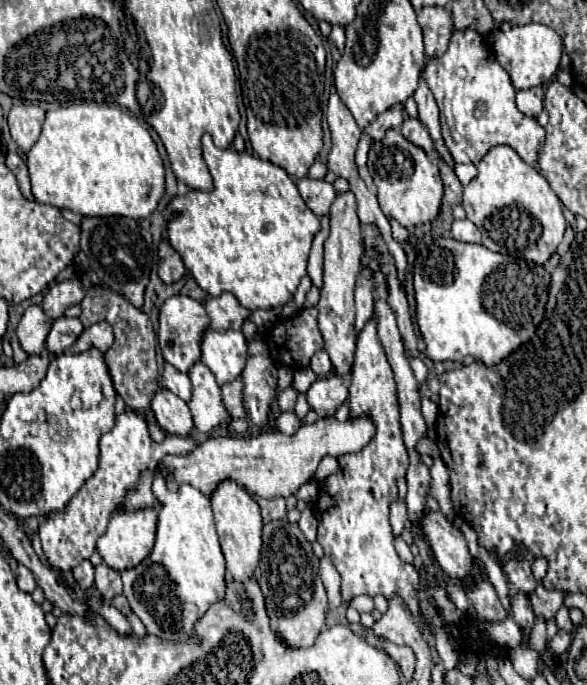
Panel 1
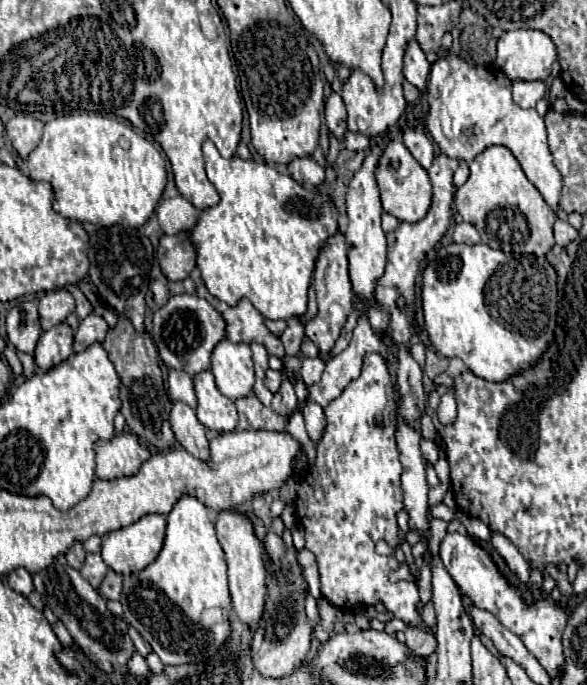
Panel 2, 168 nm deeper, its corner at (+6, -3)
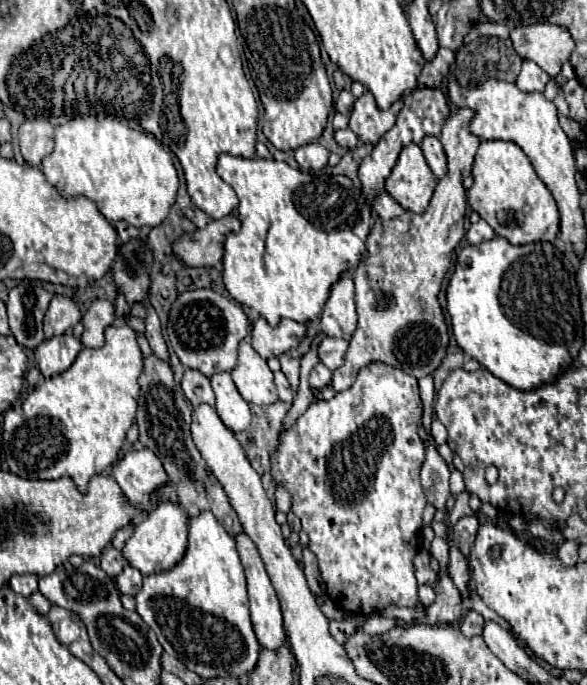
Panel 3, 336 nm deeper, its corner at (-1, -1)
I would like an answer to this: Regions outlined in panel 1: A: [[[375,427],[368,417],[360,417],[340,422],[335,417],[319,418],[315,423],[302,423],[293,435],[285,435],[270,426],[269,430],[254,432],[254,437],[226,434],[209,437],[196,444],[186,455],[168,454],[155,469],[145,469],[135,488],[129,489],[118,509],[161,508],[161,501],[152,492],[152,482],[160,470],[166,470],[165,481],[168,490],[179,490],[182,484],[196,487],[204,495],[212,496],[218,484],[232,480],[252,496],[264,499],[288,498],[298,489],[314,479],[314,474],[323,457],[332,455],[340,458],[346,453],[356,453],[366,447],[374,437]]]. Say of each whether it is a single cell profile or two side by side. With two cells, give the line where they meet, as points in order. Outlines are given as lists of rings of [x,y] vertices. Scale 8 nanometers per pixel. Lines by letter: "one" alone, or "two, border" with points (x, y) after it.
A: one

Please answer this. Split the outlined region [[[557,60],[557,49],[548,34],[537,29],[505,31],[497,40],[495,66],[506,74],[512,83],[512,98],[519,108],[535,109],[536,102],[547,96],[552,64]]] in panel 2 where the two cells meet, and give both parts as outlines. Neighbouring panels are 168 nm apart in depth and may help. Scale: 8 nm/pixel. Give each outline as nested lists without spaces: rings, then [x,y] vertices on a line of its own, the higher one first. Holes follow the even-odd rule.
[[[517,29],[505,31],[497,40],[495,66],[506,74],[513,83],[533,82],[541,80],[548,82],[552,64],[557,60],[557,49],[548,34],[537,29]]]
[[[545,81],[512,83],[512,98],[519,108],[535,109],[536,102],[547,96],[548,84]]]

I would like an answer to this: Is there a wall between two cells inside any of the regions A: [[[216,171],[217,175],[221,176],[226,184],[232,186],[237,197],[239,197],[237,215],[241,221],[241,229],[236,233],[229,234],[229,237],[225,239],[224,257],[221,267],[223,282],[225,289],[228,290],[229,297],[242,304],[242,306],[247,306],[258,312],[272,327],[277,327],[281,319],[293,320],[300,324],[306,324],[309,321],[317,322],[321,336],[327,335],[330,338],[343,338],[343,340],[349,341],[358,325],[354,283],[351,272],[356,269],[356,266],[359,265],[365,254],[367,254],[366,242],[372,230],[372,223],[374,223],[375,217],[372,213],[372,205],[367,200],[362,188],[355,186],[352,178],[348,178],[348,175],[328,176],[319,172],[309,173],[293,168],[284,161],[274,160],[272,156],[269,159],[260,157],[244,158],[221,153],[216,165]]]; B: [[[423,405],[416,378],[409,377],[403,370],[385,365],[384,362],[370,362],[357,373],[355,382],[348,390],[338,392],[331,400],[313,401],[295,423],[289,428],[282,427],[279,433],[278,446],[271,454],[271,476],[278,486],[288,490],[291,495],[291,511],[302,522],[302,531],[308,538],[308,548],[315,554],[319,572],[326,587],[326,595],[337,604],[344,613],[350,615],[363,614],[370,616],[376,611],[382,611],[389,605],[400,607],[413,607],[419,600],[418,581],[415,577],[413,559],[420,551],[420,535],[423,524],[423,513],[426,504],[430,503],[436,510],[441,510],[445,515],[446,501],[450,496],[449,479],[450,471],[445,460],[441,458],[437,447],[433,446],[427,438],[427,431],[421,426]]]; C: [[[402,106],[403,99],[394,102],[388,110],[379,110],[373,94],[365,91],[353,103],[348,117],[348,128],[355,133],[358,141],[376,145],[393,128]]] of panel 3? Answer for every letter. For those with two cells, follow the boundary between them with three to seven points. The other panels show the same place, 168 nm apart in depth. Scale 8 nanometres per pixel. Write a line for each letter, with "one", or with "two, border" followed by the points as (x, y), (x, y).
A: two, border (350, 272), (348, 270), (330, 288), (318, 323)
B: two, border (421, 426), (419, 435), (425, 446), (425, 458), (419, 471), (419, 480), (428, 502)
C: one

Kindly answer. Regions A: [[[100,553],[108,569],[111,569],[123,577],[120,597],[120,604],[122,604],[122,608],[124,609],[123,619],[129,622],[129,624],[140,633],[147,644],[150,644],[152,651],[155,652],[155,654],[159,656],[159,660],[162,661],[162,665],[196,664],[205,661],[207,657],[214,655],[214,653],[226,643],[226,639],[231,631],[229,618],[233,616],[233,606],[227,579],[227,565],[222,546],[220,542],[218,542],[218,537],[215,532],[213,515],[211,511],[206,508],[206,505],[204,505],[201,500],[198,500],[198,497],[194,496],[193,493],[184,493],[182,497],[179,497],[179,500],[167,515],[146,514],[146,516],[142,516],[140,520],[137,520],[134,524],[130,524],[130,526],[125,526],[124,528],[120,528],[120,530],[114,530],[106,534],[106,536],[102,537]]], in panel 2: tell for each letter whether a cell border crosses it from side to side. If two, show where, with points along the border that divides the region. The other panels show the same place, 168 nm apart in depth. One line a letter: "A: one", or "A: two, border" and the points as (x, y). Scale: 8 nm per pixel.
A: two, border (165, 515), (165, 529), (162, 545), (158, 553), (141, 570), (123, 577)

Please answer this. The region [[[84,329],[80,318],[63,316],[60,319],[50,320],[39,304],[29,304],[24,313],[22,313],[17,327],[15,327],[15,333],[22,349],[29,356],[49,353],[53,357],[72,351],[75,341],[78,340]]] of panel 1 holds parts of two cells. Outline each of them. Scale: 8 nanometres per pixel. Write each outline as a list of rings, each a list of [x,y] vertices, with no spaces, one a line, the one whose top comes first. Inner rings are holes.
[[[29,304],[15,327],[16,337],[26,354],[41,355],[46,353],[45,342],[53,320],[38,304]]]
[[[63,316],[60,319],[53,320],[52,328],[50,328],[46,337],[46,353],[53,357],[72,351],[75,341],[78,340],[84,329],[80,318]]]

